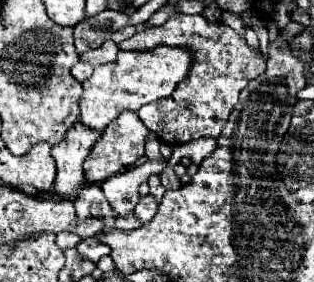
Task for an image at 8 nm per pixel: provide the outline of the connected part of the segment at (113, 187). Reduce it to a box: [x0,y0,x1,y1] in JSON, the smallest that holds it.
[102,161,166,215]

